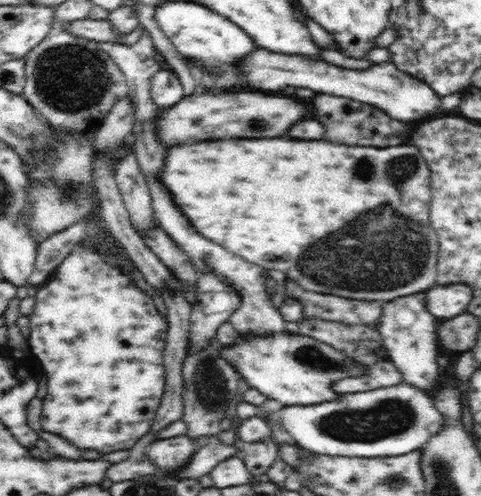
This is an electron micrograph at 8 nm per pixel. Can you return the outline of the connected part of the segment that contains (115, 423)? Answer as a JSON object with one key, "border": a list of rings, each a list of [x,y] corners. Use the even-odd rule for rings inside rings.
{"border":[[[82,242],[76,243],[72,247],[72,252],[69,252],[68,256],[63,258],[57,267],[55,279],[48,280],[41,287],[38,287],[34,297],[35,307],[33,313],[28,316],[30,325],[28,345],[30,345],[32,353],[37,357],[37,360],[40,361],[42,373],[48,376],[47,388],[50,388],[50,390],[47,390],[48,394],[42,400],[41,425],[43,430],[61,436],[79,449],[96,450],[104,454],[116,452],[116,450],[130,450],[150,430],[156,411],[165,393],[164,352],[168,330],[165,316],[156,309],[152,297],[142,291],[141,288],[138,288],[130,276],[124,275],[124,273],[120,272],[120,269],[108,264],[103,260],[102,255],[92,250],[92,248],[86,247]],[[74,380],[76,382],[78,380],[84,380],[84,382],[92,382],[94,380],[94,388],[78,388],[78,384],[76,386],[70,384]]]}

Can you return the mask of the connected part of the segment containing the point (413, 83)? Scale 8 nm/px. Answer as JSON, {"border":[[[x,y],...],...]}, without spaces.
{"border":[[[258,47],[244,57],[241,66],[244,84],[264,92],[284,90],[286,86],[292,88],[302,86],[314,92],[332,94],[332,96],[352,99],[356,103],[372,105],[386,112],[390,118],[402,122],[414,122],[420,118],[428,118],[428,116],[435,118],[444,114],[439,111],[441,97],[428,84],[401,72],[392,62],[374,64],[368,70],[346,70],[346,68],[332,66],[330,61],[326,64],[326,60],[318,62],[304,55],[280,54]]]}

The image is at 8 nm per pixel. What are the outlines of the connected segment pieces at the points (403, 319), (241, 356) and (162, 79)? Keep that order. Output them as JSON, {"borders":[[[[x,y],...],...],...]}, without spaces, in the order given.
{"borders":[[[[418,292],[406,298],[388,302],[386,306],[383,306],[382,316],[378,320],[378,331],[389,359],[403,376],[403,382],[430,395],[430,392],[434,392],[440,383],[442,370],[436,361],[436,357],[439,356],[438,322],[436,317],[430,316],[427,311],[424,296],[426,296],[424,292]]],[[[286,330],[277,333],[264,333],[259,335],[242,335],[237,341],[222,347],[220,357],[231,364],[237,374],[242,377],[249,388],[256,388],[267,398],[282,402],[284,406],[308,406],[328,402],[338,397],[343,397],[331,389],[331,386],[343,378],[362,376],[367,373],[368,367],[350,360],[344,353],[336,351],[328,344],[306,338],[304,335],[295,335]]],[[[160,70],[151,79],[150,95],[160,110],[174,106],[184,98],[184,90],[178,76],[172,70]]]]}

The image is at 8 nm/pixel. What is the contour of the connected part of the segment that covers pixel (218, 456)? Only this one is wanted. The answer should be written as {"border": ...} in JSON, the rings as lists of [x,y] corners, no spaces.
{"border":[[[216,435],[210,439],[209,443],[202,446],[199,453],[187,462],[185,469],[182,469],[176,476],[175,480],[186,480],[186,478],[202,478],[204,474],[211,472],[212,468],[219,462],[227,458],[239,456],[234,445],[224,445],[216,438]]]}

